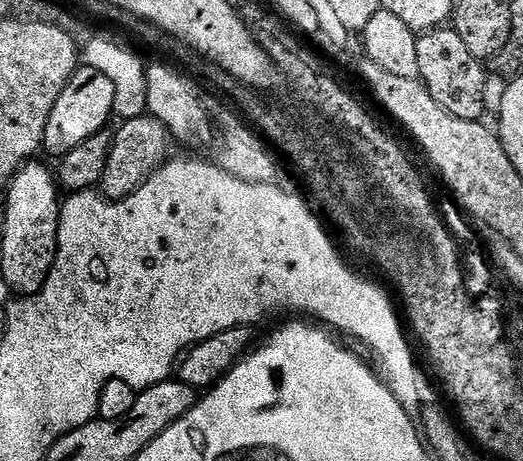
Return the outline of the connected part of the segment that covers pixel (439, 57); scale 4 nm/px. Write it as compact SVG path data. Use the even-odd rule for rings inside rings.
M444 25L435 31L424 31L417 38L417 65L419 66L419 80L425 85L425 89L429 89L429 93L433 93L433 101L437 101L437 105L441 105L441 109L445 109L449 113L453 113L453 117L461 117L465 121L473 121L474 119L482 120L487 106L485 105L485 85L489 78L489 71L486 71L484 60L473 57L473 53L469 53L469 48L461 41L461 37L457 37L454 26Z

